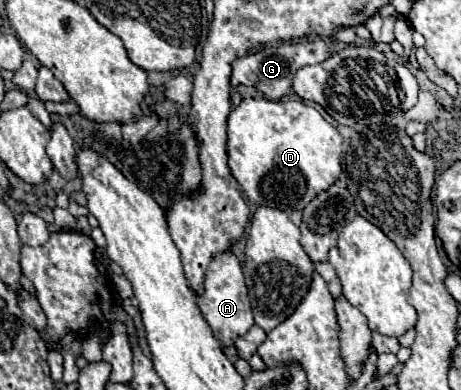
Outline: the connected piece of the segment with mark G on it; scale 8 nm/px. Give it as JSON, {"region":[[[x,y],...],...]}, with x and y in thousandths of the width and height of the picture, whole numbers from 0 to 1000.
{"region":[[[698,100],[638,105],[638,110],[586,110],[586,115],[568,121],[564,131],[551,131],[534,146],[521,146],[521,151],[512,151],[512,162],[503,162],[499,238],[508,238],[516,218],[551,218],[560,233],[581,244],[581,254],[612,254],[629,233],[633,197],[651,172],[698,162],[716,141],[720,136]]]}

